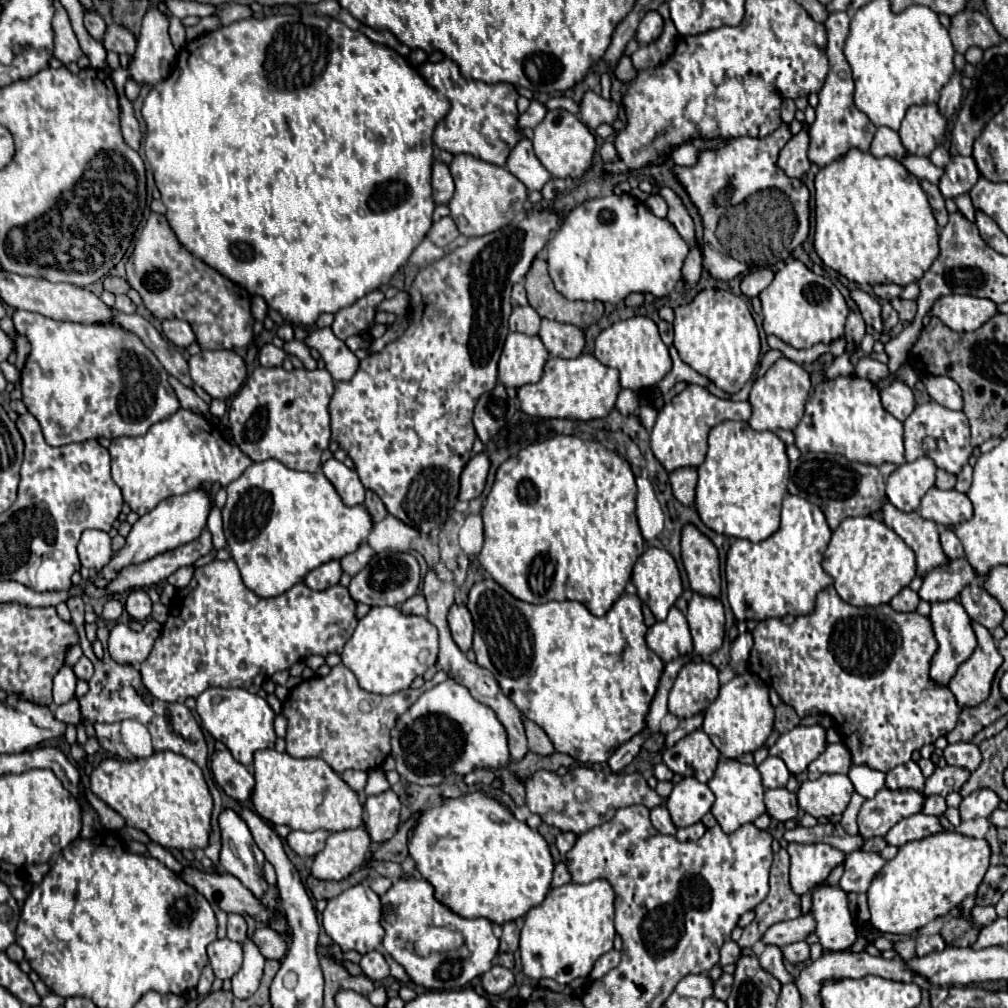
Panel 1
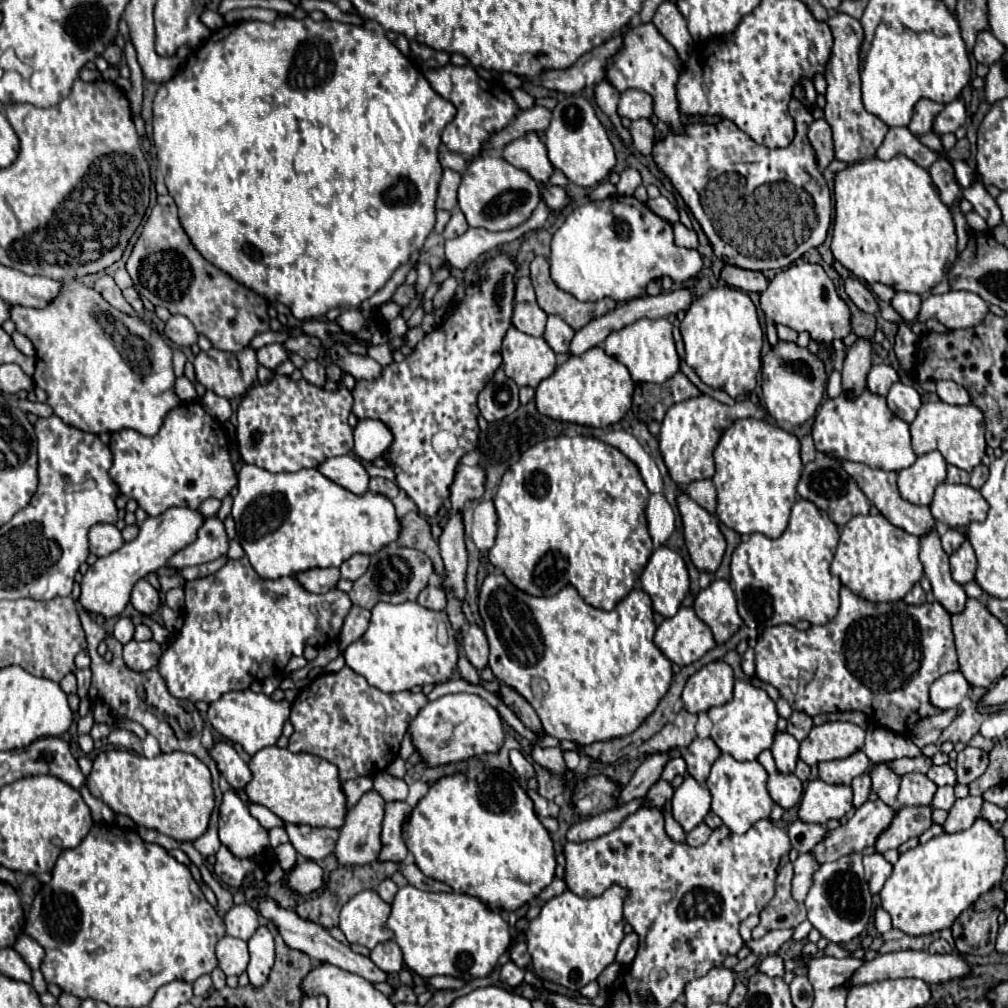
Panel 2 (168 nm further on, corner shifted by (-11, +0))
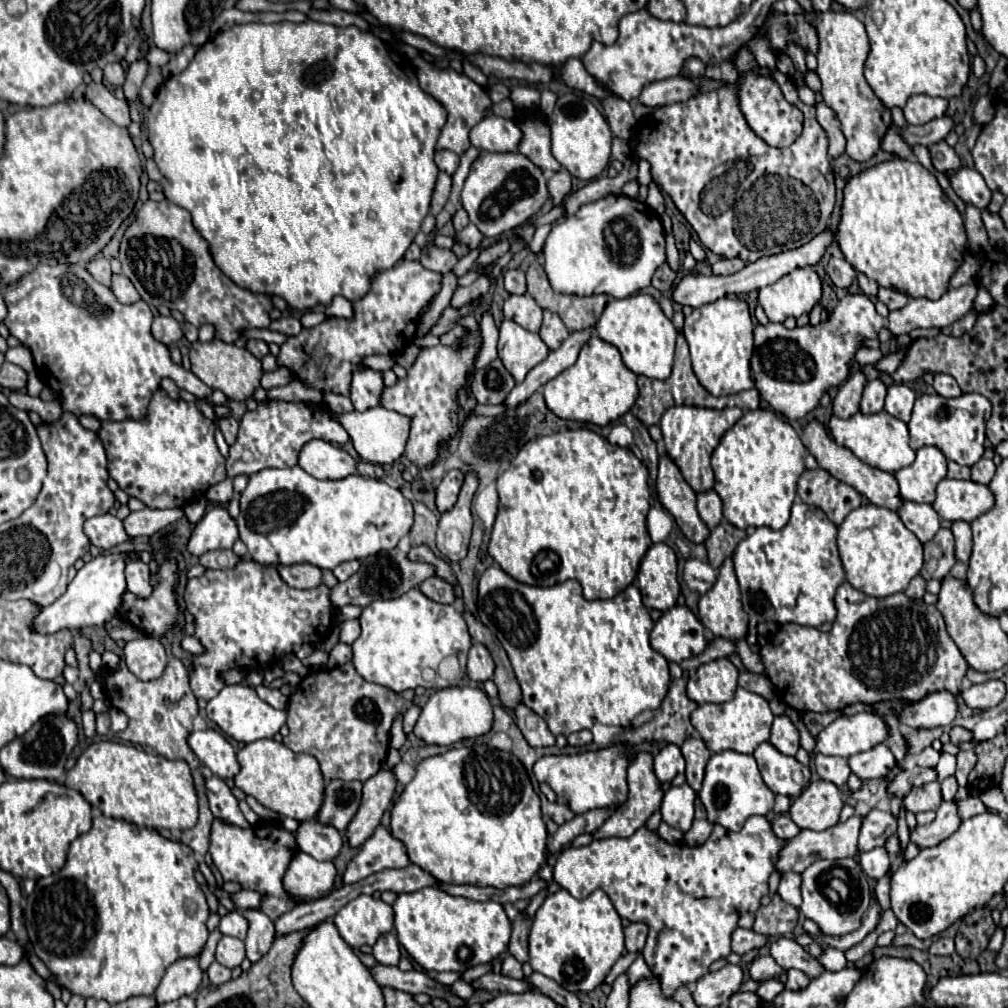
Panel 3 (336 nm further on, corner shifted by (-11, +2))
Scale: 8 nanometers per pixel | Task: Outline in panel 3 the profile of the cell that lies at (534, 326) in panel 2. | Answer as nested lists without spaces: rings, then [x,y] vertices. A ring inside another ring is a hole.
[[[509,296],[503,306],[503,314],[509,320],[515,320],[519,326],[531,332],[539,332],[543,310],[531,296]]]

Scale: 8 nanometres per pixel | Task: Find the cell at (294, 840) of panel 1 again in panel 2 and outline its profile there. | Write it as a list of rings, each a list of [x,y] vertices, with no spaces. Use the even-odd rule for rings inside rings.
[[[287,824],[287,834],[295,850],[313,862],[321,862],[335,850],[335,842],[339,832],[333,828],[311,828],[311,826],[295,826]]]

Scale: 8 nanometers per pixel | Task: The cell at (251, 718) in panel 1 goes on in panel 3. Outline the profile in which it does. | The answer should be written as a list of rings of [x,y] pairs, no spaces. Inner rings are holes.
[[[235,684],[235,686],[225,686],[213,700],[207,702],[207,718],[213,720],[227,736],[247,744],[261,738],[273,738],[285,724],[285,710],[275,710],[267,702],[263,702],[253,688]]]

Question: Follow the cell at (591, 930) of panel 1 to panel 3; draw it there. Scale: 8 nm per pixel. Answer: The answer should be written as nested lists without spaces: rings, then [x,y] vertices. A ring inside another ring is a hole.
[[[563,888],[549,894],[537,910],[529,934],[529,962],[533,970],[571,992],[589,992],[603,984],[611,966],[623,956],[623,950],[621,918],[603,890],[595,890],[583,900],[573,898]]]

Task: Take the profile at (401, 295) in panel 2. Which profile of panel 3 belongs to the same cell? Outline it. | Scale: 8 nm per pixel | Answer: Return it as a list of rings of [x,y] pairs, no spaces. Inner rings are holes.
[[[403,260],[401,264],[393,266],[391,270],[379,272],[371,284],[371,290],[357,302],[353,302],[353,316],[351,318],[325,318],[321,324],[313,328],[303,328],[297,336],[289,336],[285,344],[281,344],[281,352],[277,356],[277,366],[287,366],[307,388],[315,388],[319,392],[333,392],[349,396],[351,388],[351,374],[363,370],[363,358],[373,354],[391,354],[405,350],[415,340],[417,320],[435,296],[441,290],[443,276],[439,272],[427,270],[417,260]]]

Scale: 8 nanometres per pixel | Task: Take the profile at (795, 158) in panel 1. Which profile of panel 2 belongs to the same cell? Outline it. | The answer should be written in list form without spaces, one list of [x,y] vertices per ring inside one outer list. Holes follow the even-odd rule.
[[[815,120],[809,126],[807,138],[809,138],[809,142],[811,142],[813,150],[815,150],[819,170],[825,170],[829,166],[829,162],[835,158],[833,156],[833,140],[831,140],[831,128],[829,128],[829,124],[825,120]]]

